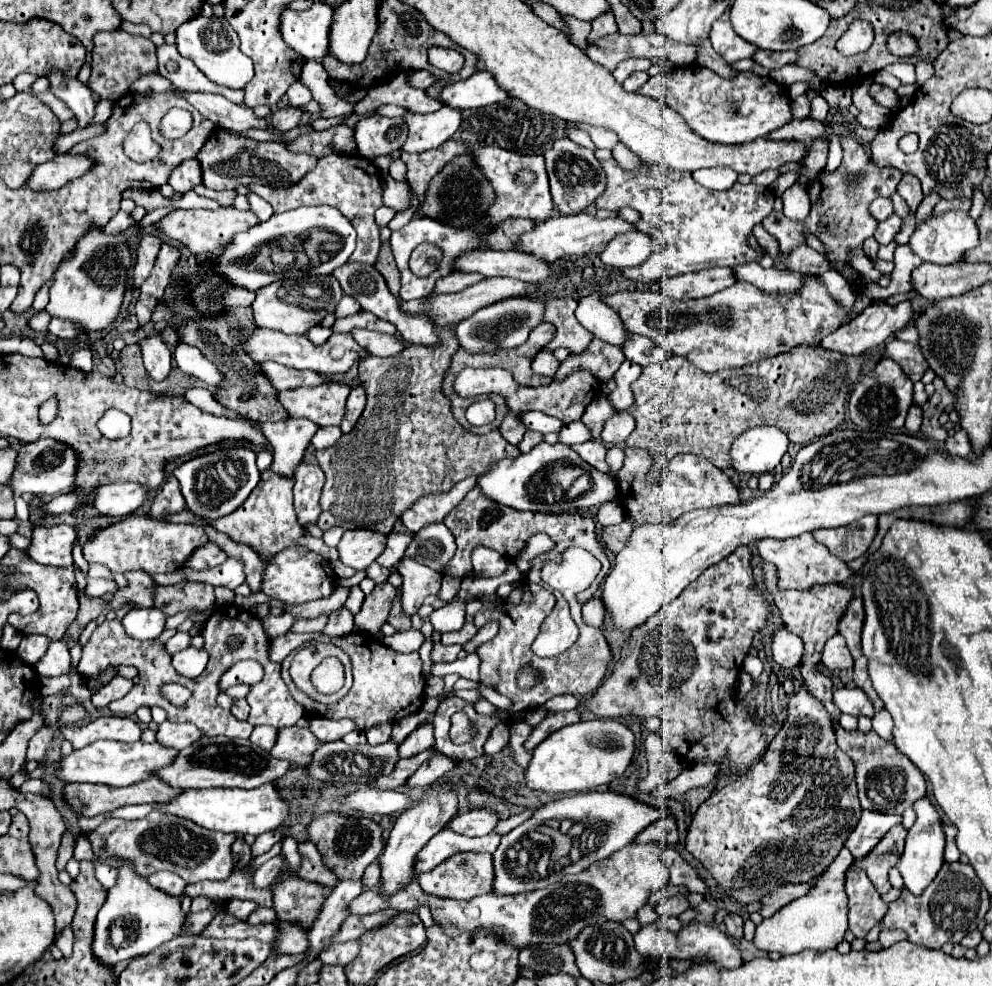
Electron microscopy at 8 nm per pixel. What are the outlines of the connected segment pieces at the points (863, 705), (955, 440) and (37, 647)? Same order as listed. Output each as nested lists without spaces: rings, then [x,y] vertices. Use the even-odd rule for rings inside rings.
[[[847,688],[835,690],[833,702],[845,714],[853,714],[853,716],[861,716],[861,714],[873,716],[875,714],[875,708],[869,702],[867,694],[863,690],[857,690],[857,688],[853,688],[853,690],[847,690]]]
[[[965,430],[953,432],[953,436],[949,434],[949,438],[945,440],[945,450],[949,450],[951,454],[957,454],[957,456],[969,458],[973,450],[971,450],[971,442],[969,442],[969,436],[965,434]]]
[[[31,634],[31,636],[23,636],[19,648],[17,648],[17,656],[21,656],[21,660],[25,664],[35,664],[39,658],[45,656],[45,650],[51,646],[51,638],[43,636],[43,634]]]

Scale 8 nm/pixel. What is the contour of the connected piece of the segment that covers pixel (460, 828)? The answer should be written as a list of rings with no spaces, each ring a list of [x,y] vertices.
[[[479,808],[479,810],[471,810],[471,812],[465,812],[453,818],[447,824],[447,828],[459,834],[465,834],[465,836],[485,836],[493,832],[497,822],[499,822],[499,814],[495,814],[495,810]]]

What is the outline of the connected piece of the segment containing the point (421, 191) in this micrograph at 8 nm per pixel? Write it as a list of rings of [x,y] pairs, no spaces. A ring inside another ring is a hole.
[[[447,140],[443,146],[427,152],[401,154],[400,159],[407,167],[406,181],[409,182],[419,202],[417,208],[421,208],[429,182],[433,180],[435,174],[441,172],[441,166],[445,166],[449,160],[461,154],[467,154],[467,142],[463,140]]]

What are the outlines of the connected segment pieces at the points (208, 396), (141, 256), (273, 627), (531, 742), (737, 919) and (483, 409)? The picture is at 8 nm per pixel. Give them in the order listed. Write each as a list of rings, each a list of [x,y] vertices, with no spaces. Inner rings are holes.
[[[191,388],[184,393],[184,398],[186,401],[197,406],[204,412],[215,414],[216,416],[227,416],[227,418],[241,419],[245,418],[239,416],[236,412],[232,410],[227,410],[223,405],[216,402],[212,394],[203,388]]]
[[[145,236],[139,240],[135,248],[135,266],[133,266],[133,286],[135,288],[139,288],[149,278],[159,248],[161,248],[161,240],[157,236]]]
[[[285,612],[283,616],[265,616],[265,618],[261,618],[261,622],[263,622],[265,630],[269,634],[273,634],[273,638],[277,638],[277,636],[289,632],[291,626],[297,622],[297,618],[293,614],[289,614],[289,612]]]
[[[571,710],[571,712],[557,712],[557,714],[549,712],[547,718],[545,718],[537,728],[533,728],[531,736],[529,736],[527,742],[523,744],[525,750],[527,750],[527,752],[533,752],[535,746],[537,746],[541,740],[545,740],[551,732],[555,732],[557,728],[563,728],[563,726],[575,724],[575,722],[579,722],[579,716],[577,716],[575,710]]]
[[[729,912],[725,916],[725,926],[727,926],[727,934],[733,936],[735,940],[743,936],[743,918],[737,912]]]
[[[479,400],[473,402],[467,408],[467,420],[471,426],[485,426],[491,424],[495,418],[495,404],[491,400]]]

